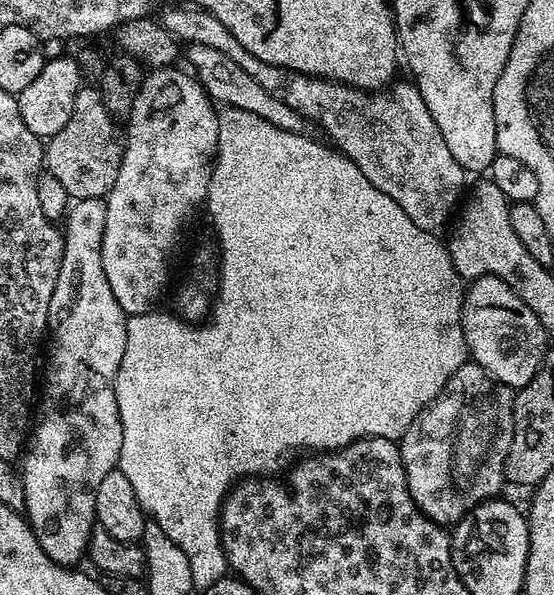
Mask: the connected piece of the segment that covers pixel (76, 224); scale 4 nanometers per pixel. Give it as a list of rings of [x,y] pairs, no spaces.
[[[87,198],[70,203],[63,220],[65,245],[59,278],[55,282],[55,294],[51,294],[49,307],[49,365],[46,368],[44,365],[43,383],[39,388],[39,412],[41,408],[45,417],[32,425],[19,464],[25,487],[23,512],[27,523],[47,558],[66,566],[76,565],[76,560],[86,555],[89,537],[95,527],[95,490],[99,482],[103,482],[103,478],[118,467],[123,446],[123,426],[119,418],[115,384],[119,362],[123,362],[123,346],[127,342],[127,317],[119,302],[115,302],[115,294],[111,294],[107,274],[103,274],[101,243],[104,225],[104,199]]]

